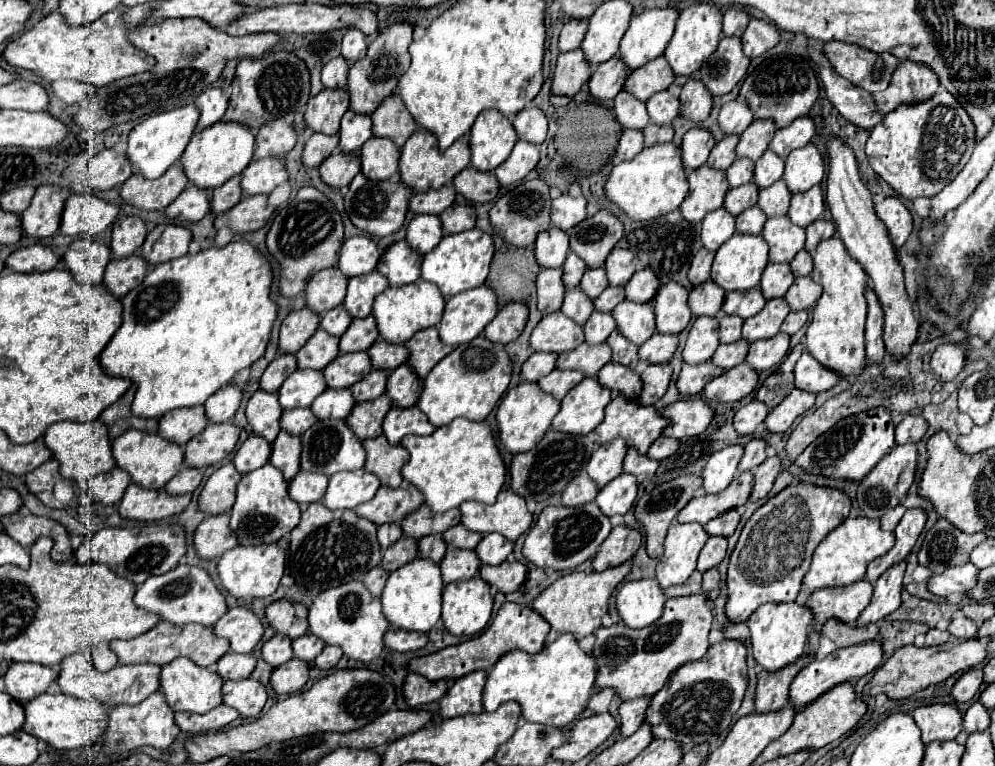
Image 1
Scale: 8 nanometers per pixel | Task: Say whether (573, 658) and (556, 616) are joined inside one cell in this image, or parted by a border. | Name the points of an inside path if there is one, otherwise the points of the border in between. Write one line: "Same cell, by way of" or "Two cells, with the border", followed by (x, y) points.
Two cells, with the border (544, 646), (549, 646), (559, 635), (564, 634), (574, 635), (576, 640), (578, 640)

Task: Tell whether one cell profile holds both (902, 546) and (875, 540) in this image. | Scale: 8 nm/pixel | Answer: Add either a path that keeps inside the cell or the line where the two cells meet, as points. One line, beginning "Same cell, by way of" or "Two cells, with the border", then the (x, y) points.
Two cells, with the border (865, 578), (869, 563), (877, 559), (877, 557), (882, 557), (893, 548), (895, 544), (894, 532)

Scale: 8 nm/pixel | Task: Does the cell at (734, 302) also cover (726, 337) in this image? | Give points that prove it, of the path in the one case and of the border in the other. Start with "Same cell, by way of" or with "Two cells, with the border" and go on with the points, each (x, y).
Two cells, with the border (721, 314), (736, 315), (742, 317), (744, 320)

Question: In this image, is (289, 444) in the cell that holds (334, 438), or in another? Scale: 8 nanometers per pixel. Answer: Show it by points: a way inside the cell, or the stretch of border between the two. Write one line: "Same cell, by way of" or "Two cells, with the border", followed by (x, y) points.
Two cells, with the border (300, 470), (300, 458), (303, 450), (301, 436)

